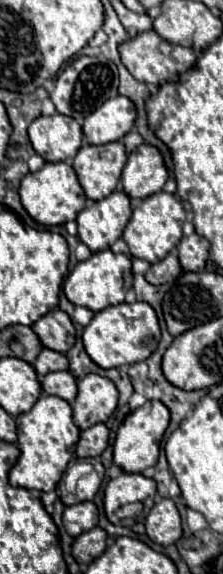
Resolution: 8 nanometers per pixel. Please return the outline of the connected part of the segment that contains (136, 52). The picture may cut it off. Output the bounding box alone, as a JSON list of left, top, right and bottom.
[119,30,195,86]

